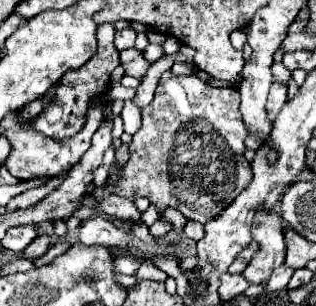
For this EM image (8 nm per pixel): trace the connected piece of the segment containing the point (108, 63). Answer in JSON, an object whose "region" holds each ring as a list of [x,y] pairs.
{"region":[[[103,23],[97,27],[97,53],[95,53],[93,61],[89,61],[89,65],[83,65],[81,69],[77,69],[77,73],[65,73],[65,77],[61,77],[53,99],[33,121],[33,127],[39,133],[43,133],[45,137],[61,141],[61,139],[73,137],[75,133],[79,133],[83,129],[87,109],[91,107],[93,101],[103,99],[103,95],[109,89],[111,71],[121,63],[119,51],[113,45],[113,35],[115,35],[115,29],[111,23]]]}

